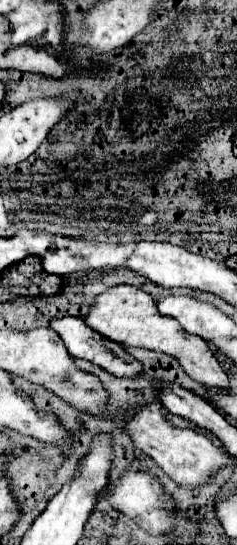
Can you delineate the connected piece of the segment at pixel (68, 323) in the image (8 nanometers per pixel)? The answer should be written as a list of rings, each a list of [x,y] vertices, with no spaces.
[[[55,318],[51,320],[51,328],[63,338],[65,348],[73,358],[89,360],[117,378],[135,378],[143,372],[141,364],[127,354],[121,344],[97,334],[81,318]]]

